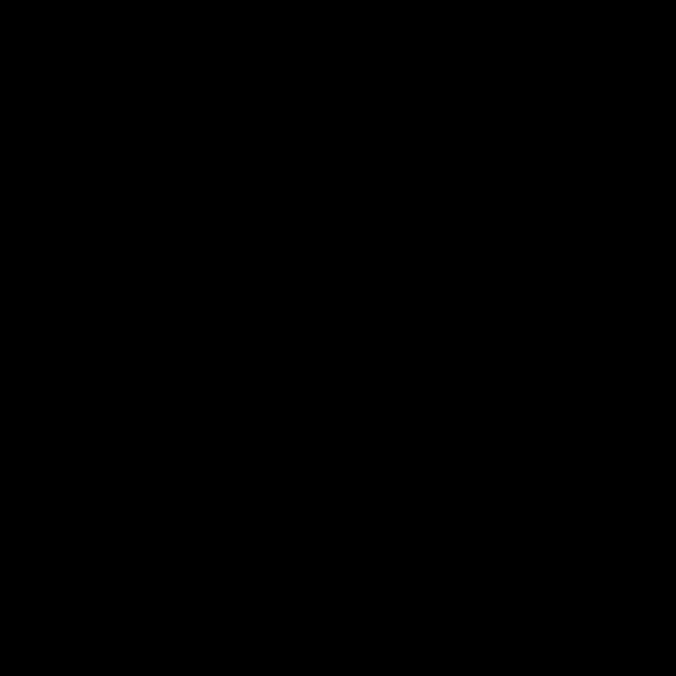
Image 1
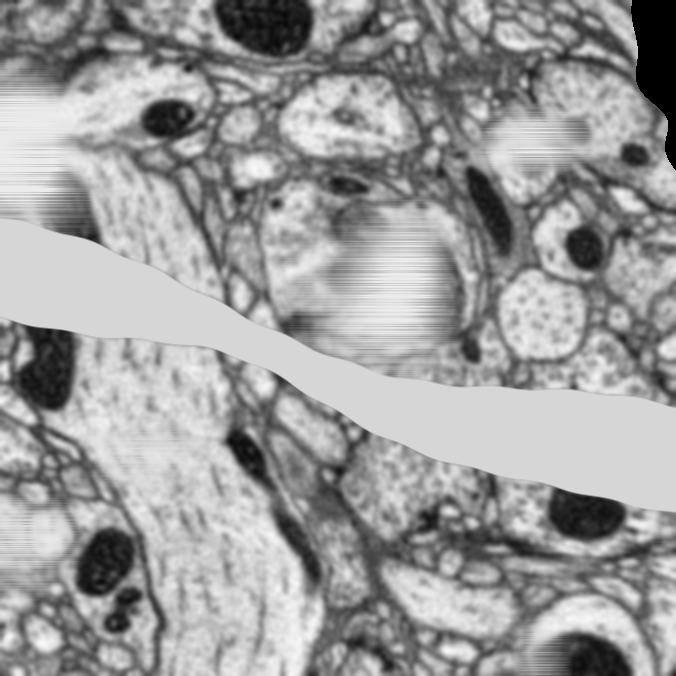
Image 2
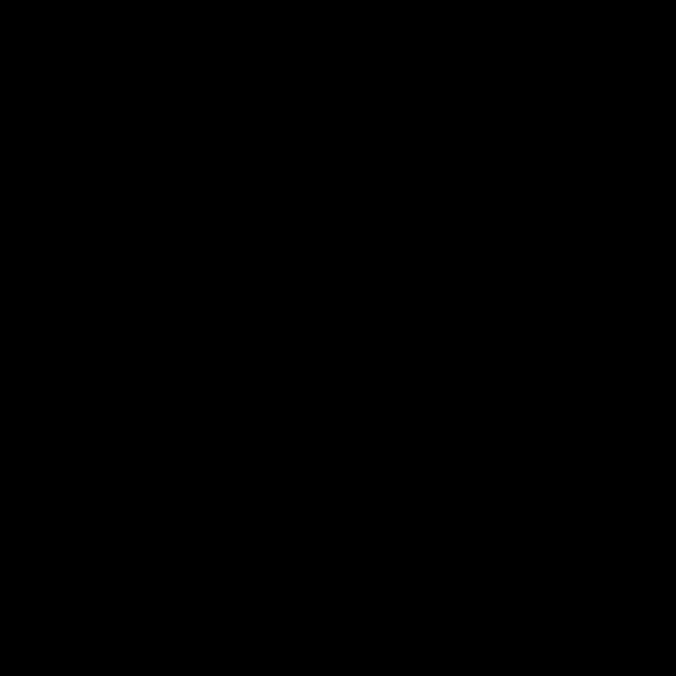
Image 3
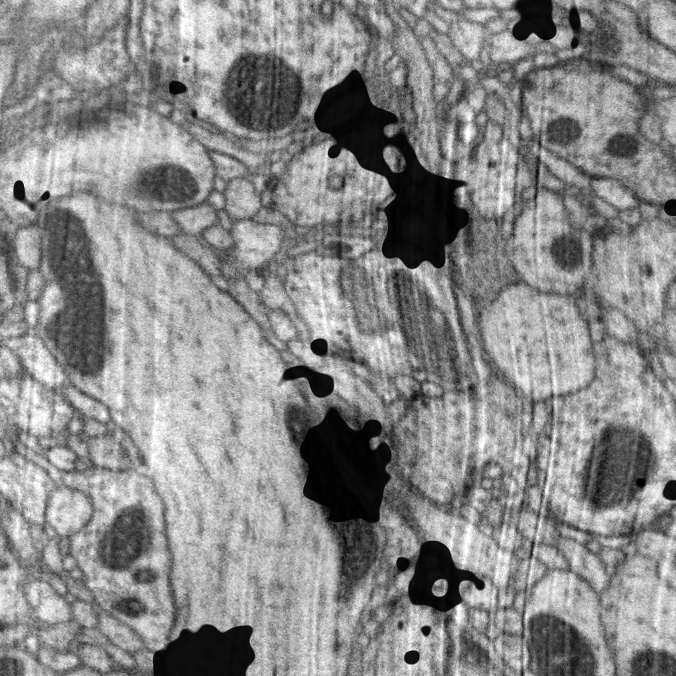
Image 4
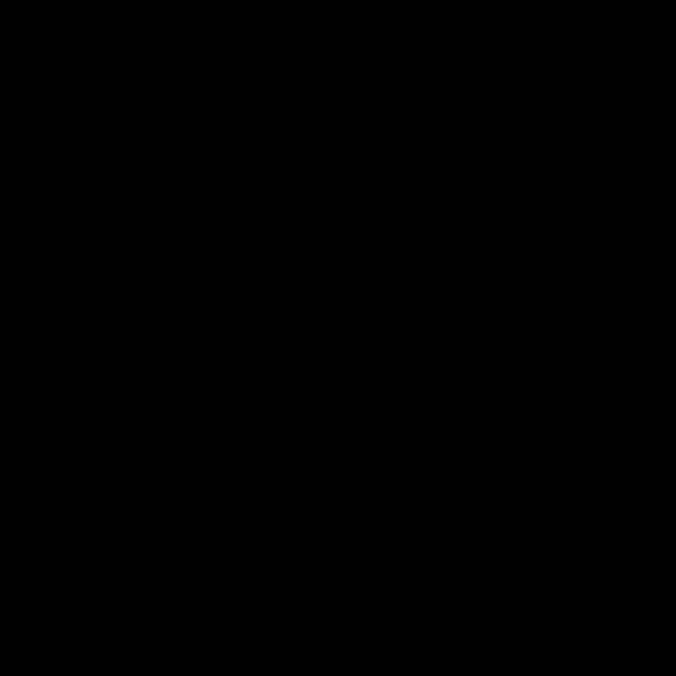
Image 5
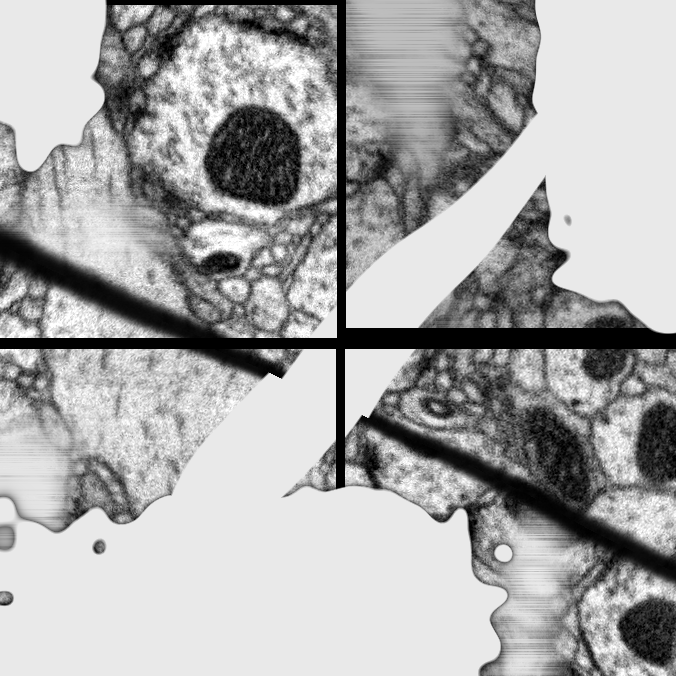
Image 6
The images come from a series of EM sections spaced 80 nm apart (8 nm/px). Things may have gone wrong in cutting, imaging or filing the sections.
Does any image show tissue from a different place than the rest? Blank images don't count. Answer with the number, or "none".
none

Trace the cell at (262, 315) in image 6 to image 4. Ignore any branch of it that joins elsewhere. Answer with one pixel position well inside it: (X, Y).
(242, 202)

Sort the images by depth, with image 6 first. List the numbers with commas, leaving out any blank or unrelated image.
6, 2, 4

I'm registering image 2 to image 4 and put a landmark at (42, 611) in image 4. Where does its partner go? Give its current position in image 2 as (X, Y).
(29, 636)

